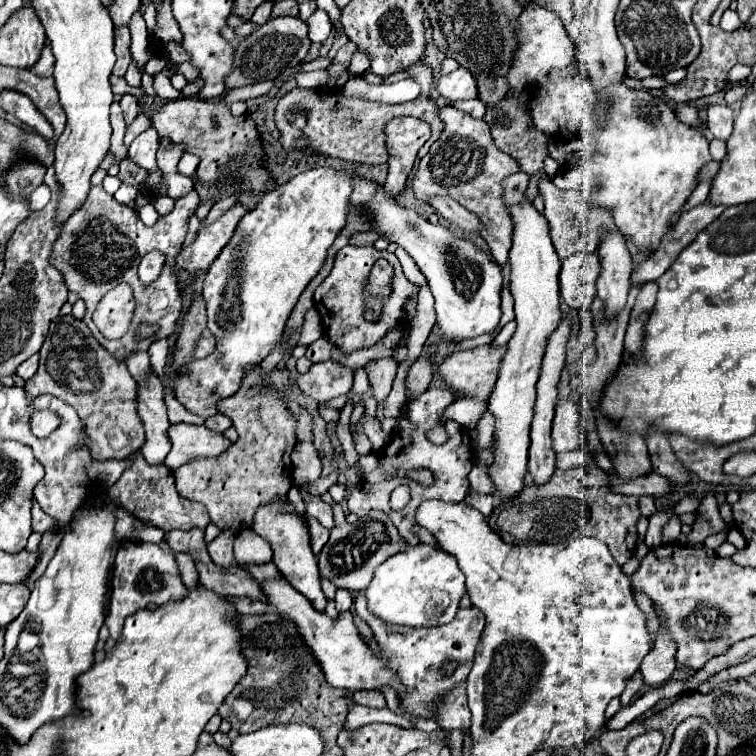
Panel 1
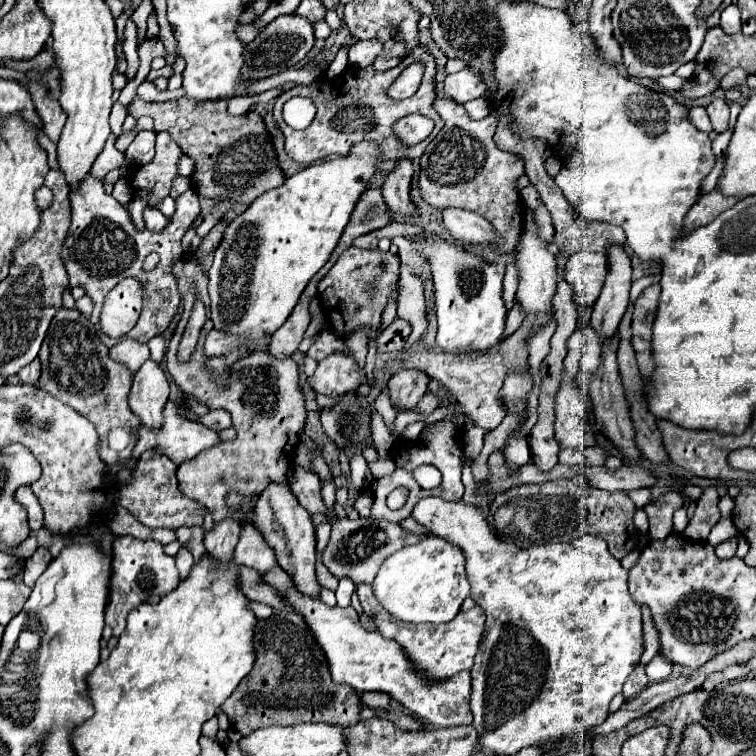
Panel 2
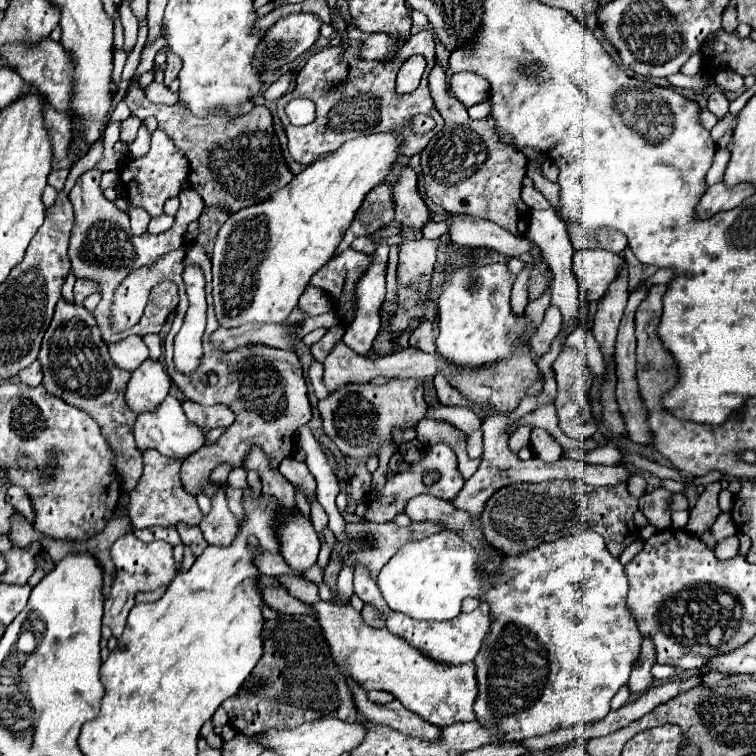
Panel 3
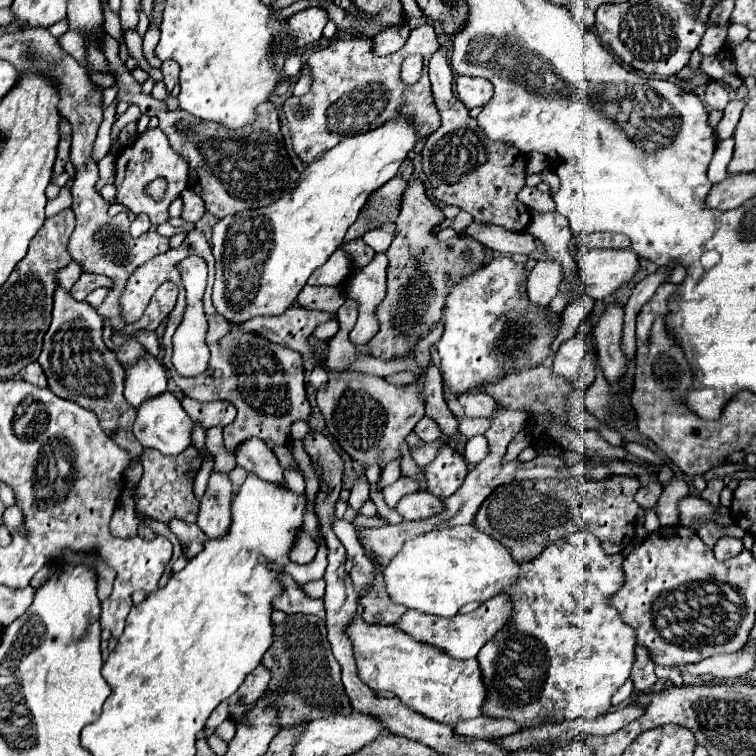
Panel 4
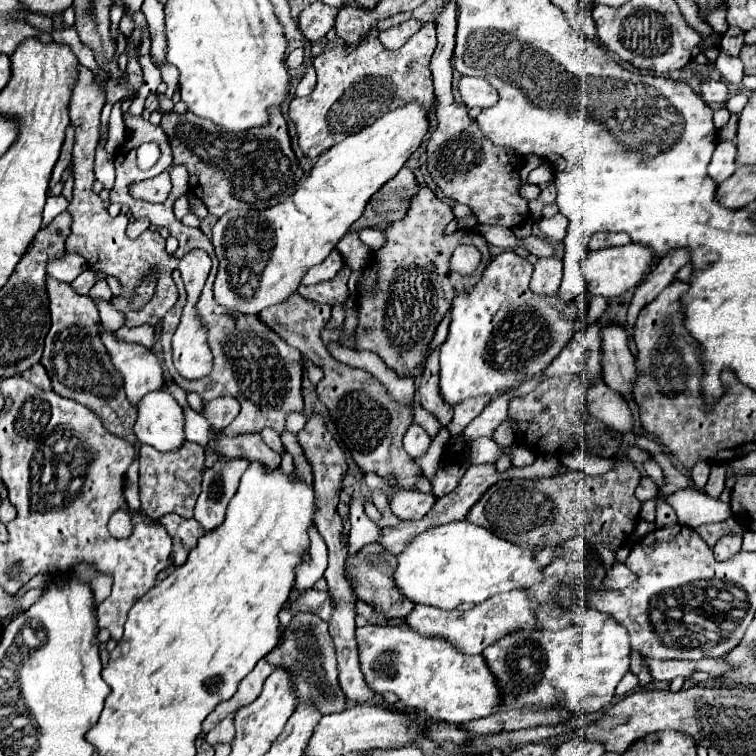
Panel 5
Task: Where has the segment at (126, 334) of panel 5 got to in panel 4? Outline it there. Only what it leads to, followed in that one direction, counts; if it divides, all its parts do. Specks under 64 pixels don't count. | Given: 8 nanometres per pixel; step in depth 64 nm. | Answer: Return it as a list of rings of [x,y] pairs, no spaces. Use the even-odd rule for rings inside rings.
[[[136,332],[136,334],[132,334],[132,336],[146,346],[148,354],[158,354],[158,352],[160,352],[160,344],[158,344],[156,332]]]

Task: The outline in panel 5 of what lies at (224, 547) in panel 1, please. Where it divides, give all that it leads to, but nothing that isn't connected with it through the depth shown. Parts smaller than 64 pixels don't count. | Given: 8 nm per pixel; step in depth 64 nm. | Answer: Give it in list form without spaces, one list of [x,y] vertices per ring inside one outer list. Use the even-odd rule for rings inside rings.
[[[230,460],[216,462],[210,470],[204,472],[202,494],[196,502],[194,518],[206,532],[216,530],[224,522],[226,506],[236,494],[240,476],[246,468],[248,464],[242,464],[242,460]]]

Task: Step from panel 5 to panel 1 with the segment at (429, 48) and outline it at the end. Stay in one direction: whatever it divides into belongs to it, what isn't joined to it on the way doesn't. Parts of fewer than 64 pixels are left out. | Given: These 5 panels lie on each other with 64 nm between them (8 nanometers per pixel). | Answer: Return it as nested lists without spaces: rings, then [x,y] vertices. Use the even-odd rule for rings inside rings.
[[[416,64],[414,68],[408,68],[406,72],[398,72],[398,74],[392,74],[390,78],[376,78],[374,74],[366,72],[364,78],[370,82],[370,84],[390,84],[390,82],[396,82],[396,80],[402,80],[402,78],[414,78],[420,88],[422,88],[422,96],[414,102],[406,102],[406,104],[400,104],[400,106],[388,106],[388,104],[378,104],[378,102],[362,102],[362,100],[346,100],[342,94],[336,94],[336,92],[330,92],[330,94],[324,94],[324,90],[306,90],[306,88],[296,88],[292,92],[288,92],[286,96],[280,98],[278,106],[276,106],[276,126],[280,130],[280,144],[282,148],[288,152],[294,148],[294,140],[306,136],[310,140],[308,144],[308,150],[312,152],[322,152],[322,154],[328,154],[328,156],[338,156],[346,162],[354,162],[354,164],[384,164],[388,160],[388,152],[386,152],[386,140],[384,140],[384,124],[394,118],[394,116],[402,116],[402,114],[412,114],[414,118],[420,118],[424,122],[430,124],[432,128],[432,140],[428,140],[422,148],[420,148],[420,159],[424,158],[430,150],[430,146],[440,138],[442,130],[444,130],[444,122],[438,118],[438,106],[436,102],[430,98],[430,88],[432,88],[432,72],[430,68],[426,68],[424,64]],[[298,106],[306,118],[308,118],[308,124],[304,126],[304,130],[296,130],[294,126],[290,126],[288,122],[288,112]]]

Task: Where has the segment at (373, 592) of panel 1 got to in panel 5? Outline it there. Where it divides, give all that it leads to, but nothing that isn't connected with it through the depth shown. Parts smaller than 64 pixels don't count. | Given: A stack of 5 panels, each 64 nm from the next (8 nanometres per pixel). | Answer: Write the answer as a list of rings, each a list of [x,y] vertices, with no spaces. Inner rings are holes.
[[[468,520],[464,522],[454,522],[454,524],[444,524],[438,528],[430,528],[422,534],[418,534],[406,548],[398,554],[398,562],[394,568],[394,586],[398,592],[410,600],[412,604],[424,604],[424,606],[434,606],[440,610],[454,610],[460,604],[480,604],[500,592],[510,592],[510,590],[522,590],[530,588],[538,580],[542,580],[542,566],[550,564],[554,556],[556,546],[538,550],[536,554],[532,550],[520,548],[516,544],[510,544],[492,532],[484,530],[482,526],[476,526]]]

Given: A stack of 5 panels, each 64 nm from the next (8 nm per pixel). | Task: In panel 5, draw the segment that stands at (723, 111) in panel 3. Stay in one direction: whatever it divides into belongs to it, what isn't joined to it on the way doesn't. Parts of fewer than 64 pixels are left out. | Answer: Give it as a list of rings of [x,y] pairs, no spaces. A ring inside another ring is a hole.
[[[700,80],[700,84],[702,84],[702,98],[708,104],[718,104],[718,102],[728,100],[726,84],[716,84],[712,80]]]

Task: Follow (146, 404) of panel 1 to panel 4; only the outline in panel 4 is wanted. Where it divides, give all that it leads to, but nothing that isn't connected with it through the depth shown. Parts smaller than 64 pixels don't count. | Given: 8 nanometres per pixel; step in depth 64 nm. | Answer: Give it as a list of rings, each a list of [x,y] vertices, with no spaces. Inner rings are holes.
[[[144,354],[134,366],[126,368],[124,398],[136,410],[150,398],[168,390],[168,376],[164,366],[150,354]]]

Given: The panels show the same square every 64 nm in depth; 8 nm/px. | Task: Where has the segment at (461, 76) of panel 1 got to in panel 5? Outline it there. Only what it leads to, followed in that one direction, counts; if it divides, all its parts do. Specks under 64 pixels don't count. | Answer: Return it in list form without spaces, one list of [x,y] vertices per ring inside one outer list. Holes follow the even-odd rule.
[[[462,76],[458,82],[460,96],[468,108],[486,108],[498,102],[498,94],[486,78],[468,78]]]

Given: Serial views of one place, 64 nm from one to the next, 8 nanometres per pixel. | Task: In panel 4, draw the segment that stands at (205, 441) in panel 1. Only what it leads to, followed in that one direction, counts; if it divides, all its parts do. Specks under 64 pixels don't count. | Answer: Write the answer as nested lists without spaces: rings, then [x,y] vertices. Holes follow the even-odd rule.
[[[164,392],[162,396],[156,396],[154,400],[148,400],[146,404],[142,404],[142,408],[138,408],[138,418],[134,422],[134,436],[144,448],[156,448],[162,454],[178,456],[188,446],[194,446],[192,428],[194,424],[180,406],[180,400],[174,394]]]

